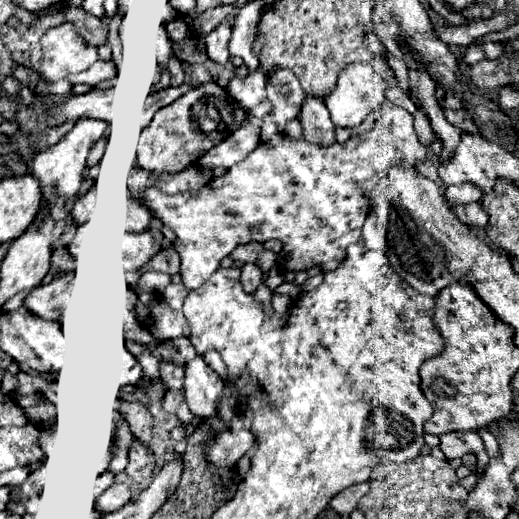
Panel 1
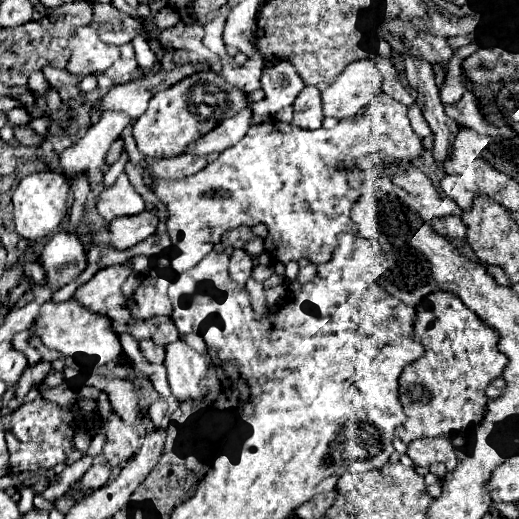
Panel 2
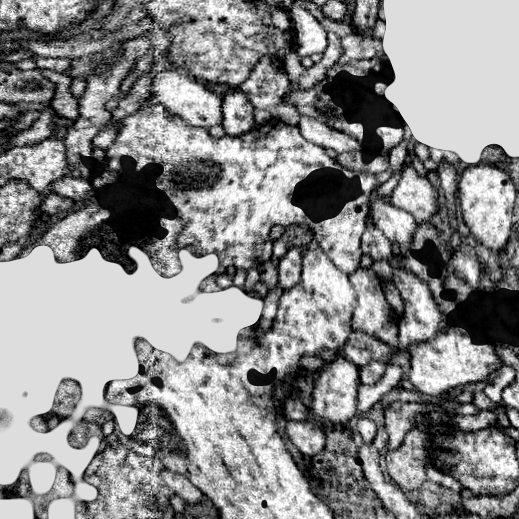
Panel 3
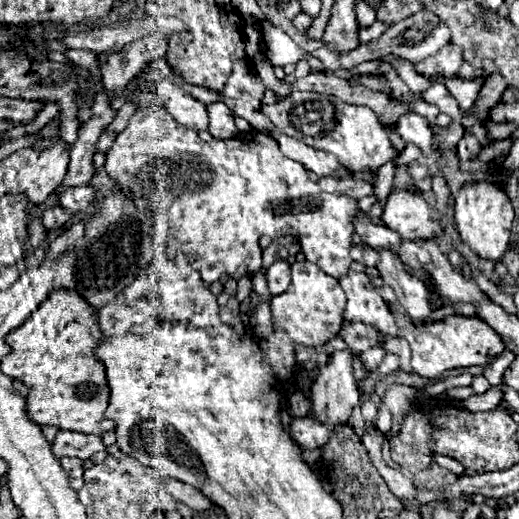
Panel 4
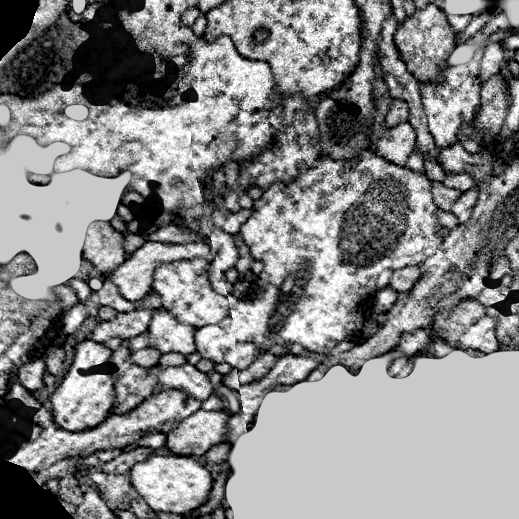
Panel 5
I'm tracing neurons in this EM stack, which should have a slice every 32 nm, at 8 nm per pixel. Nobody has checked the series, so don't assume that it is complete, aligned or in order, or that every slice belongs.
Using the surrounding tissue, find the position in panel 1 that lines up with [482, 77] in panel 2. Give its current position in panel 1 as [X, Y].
[483, 86]

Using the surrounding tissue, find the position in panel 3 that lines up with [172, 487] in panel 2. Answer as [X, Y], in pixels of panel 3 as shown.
[352, 507]

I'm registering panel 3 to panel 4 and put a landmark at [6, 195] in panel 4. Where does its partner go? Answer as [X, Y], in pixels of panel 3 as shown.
[7, 186]

